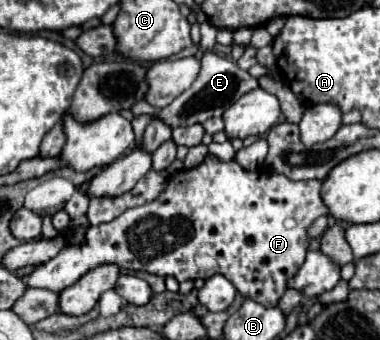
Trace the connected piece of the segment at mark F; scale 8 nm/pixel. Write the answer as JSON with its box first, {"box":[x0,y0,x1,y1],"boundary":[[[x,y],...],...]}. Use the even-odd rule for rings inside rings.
{"box":[27,156,327,308],"boundary":[[[207,156],[201,166],[173,174],[165,192],[157,200],[129,208],[113,222],[89,226],[85,246],[63,248],[59,256],[37,266],[29,274],[27,284],[29,288],[45,288],[59,294],[77,282],[87,270],[105,262],[113,262],[127,270],[141,270],[163,278],[175,276],[179,282],[195,278],[207,280],[213,274],[223,274],[227,280],[231,280],[231,284],[235,284],[235,290],[243,298],[259,300],[259,304],[267,304],[267,308],[271,308],[271,304],[279,304],[287,278],[295,276],[305,260],[311,242],[307,228],[315,222],[315,218],[323,214],[327,214],[327,206],[321,200],[321,180],[293,182],[267,170],[247,172],[235,160],[221,162],[215,156]],[[197,256],[209,256],[215,262],[215,268],[197,268]]]}

